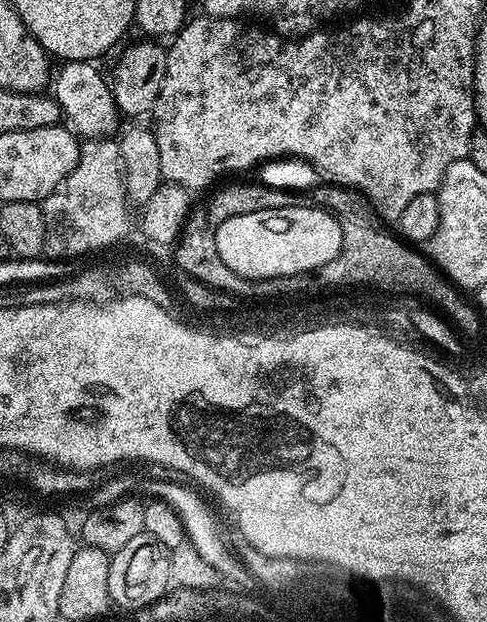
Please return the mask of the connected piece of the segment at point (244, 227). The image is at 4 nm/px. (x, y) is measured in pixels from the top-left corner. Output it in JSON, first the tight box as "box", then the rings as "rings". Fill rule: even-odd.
{"box":[214,206,342,280],"rings":[[[322,206],[309,208],[273,208],[263,212],[245,213],[241,217],[229,217],[222,220],[214,228],[215,248],[233,273],[243,276],[246,280],[262,280],[281,278],[284,275],[301,275],[304,272],[315,272],[333,261],[342,249],[342,229],[338,218],[330,210],[322,211]]]}

